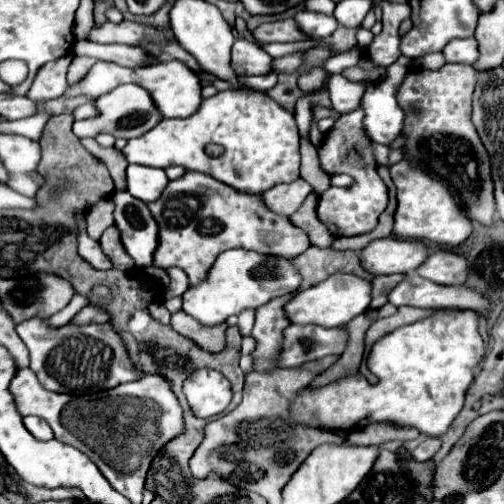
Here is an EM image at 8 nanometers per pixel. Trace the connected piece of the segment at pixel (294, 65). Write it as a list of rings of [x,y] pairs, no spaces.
[[[295,52],[295,54],[289,54],[289,56],[281,56],[281,58],[275,58],[273,60],[273,70],[275,72],[295,72],[305,60],[305,52]]]

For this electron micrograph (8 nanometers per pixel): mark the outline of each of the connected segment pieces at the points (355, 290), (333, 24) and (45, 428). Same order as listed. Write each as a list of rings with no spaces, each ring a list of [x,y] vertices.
[[[333,274],[317,286],[299,292],[287,306],[287,316],[293,324],[319,324],[327,328],[345,326],[349,320],[365,312],[371,304],[371,280],[355,274]]]
[[[309,10],[297,12],[295,20],[297,20],[299,28],[313,38],[325,38],[325,36],[333,34],[339,26],[333,16],[327,16],[327,14],[321,14],[321,12],[309,12]]]
[[[25,416],[23,418],[25,428],[37,438],[37,440],[53,440],[53,430],[49,428],[49,424],[37,416]]]

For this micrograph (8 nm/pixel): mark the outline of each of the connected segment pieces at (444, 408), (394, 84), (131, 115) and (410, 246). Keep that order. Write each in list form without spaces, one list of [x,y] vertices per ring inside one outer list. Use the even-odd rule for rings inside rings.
[[[441,310],[435,316],[427,316],[425,320],[401,326],[389,334],[385,334],[371,348],[367,357],[369,370],[379,378],[377,386],[371,386],[361,374],[345,376],[333,384],[327,384],[317,390],[299,390],[295,400],[291,402],[291,414],[305,426],[325,426],[325,428],[341,428],[341,430],[357,430],[365,428],[373,422],[397,422],[403,426],[415,426],[419,432],[429,436],[443,436],[455,416],[463,408],[465,392],[473,382],[473,370],[485,356],[485,344],[479,334],[479,314],[473,310]]]
[[[401,56],[389,66],[389,78],[383,82],[367,82],[365,98],[361,106],[365,110],[365,130],[377,144],[391,146],[391,142],[403,132],[405,112],[399,108],[397,90],[409,72],[411,60]]]
[[[139,84],[117,86],[113,92],[101,96],[95,104],[97,104],[101,116],[87,118],[87,120],[77,120],[73,124],[73,132],[77,134],[77,138],[87,138],[87,136],[95,136],[99,132],[109,132],[115,138],[127,138],[129,140],[129,138],[137,138],[137,136],[149,132],[151,128],[155,128],[163,120],[161,112],[157,112],[157,106],[153,104],[153,98]]]
[[[377,238],[361,252],[361,264],[373,274],[405,274],[421,266],[429,250],[425,242],[401,238]],[[385,270],[385,272],[377,272]]]

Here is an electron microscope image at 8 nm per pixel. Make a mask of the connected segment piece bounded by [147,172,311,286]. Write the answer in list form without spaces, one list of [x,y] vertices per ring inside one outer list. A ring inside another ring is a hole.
[[[185,172],[179,180],[169,182],[163,194],[147,206],[159,224],[155,264],[159,268],[183,268],[191,286],[203,282],[215,258],[229,248],[247,248],[293,260],[311,246],[305,232],[291,224],[289,216],[269,212],[269,208],[261,204],[261,196],[237,192],[235,188],[229,188],[227,184],[221,184],[219,180],[213,180],[213,176],[201,172]]]

